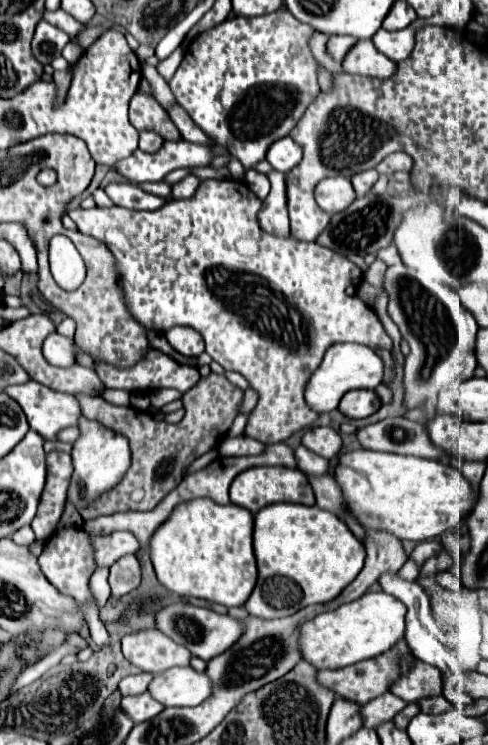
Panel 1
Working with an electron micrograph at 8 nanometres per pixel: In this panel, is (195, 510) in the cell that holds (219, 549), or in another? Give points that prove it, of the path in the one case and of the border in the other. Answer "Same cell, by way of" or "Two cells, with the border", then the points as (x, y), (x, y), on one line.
Same cell, by way of (223, 548), (212, 542)

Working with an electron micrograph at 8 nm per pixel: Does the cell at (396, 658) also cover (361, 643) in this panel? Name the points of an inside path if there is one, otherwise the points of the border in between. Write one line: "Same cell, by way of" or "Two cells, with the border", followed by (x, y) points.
Two cells, with the border (317, 671), (346, 669), (346, 666), (369, 660), (374, 658), (374, 656), (383, 654), (386, 650), (391, 650), (398, 640), (405, 637)

